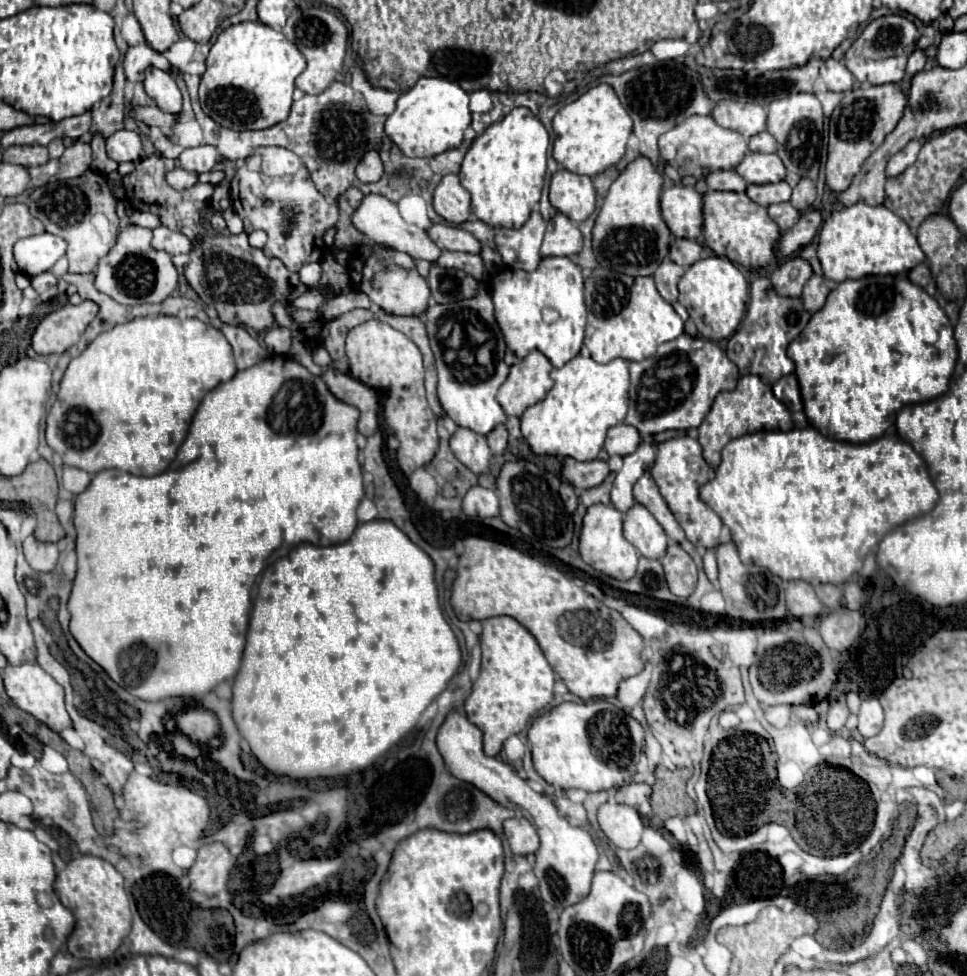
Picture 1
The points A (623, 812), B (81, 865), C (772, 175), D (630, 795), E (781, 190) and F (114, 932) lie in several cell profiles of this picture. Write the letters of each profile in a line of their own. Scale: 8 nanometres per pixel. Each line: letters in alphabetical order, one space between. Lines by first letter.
A
B F
C
D
E

